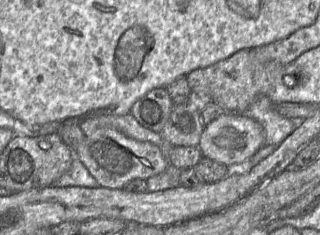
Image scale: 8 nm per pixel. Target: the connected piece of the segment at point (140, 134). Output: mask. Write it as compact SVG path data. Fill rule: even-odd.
M130 113L120 116L97 116L94 119L87 121L83 125L82 131L85 136L88 136L100 128L114 128L132 139L151 142L159 147L161 143L165 141L158 132L154 132L139 124L139 122Z

